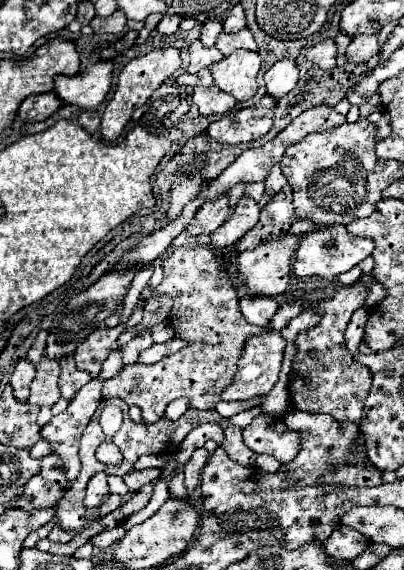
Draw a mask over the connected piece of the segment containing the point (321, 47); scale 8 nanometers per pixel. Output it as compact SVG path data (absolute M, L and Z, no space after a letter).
M324 40L306 52L306 60L320 66L322 70L336 68L336 44L334 40Z

